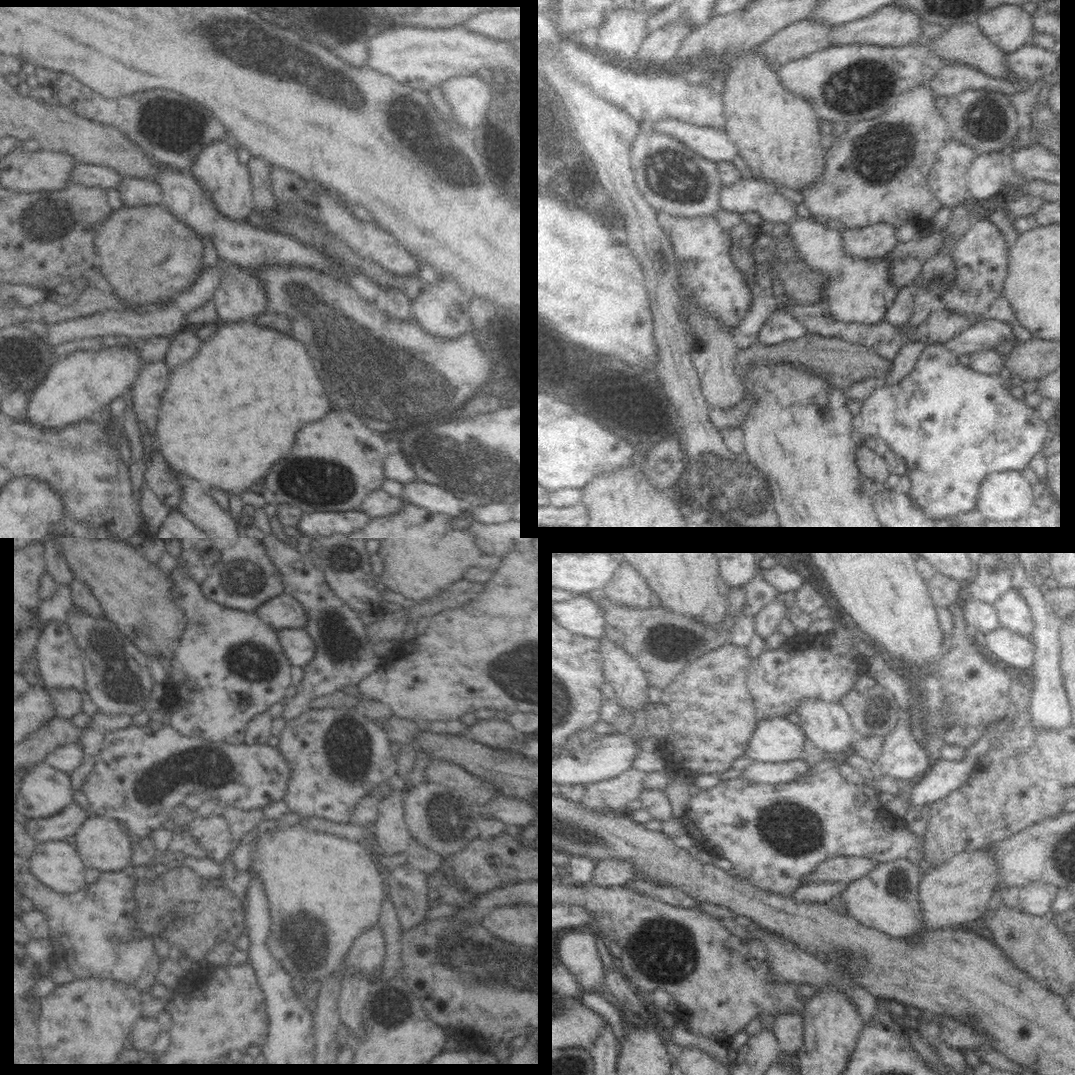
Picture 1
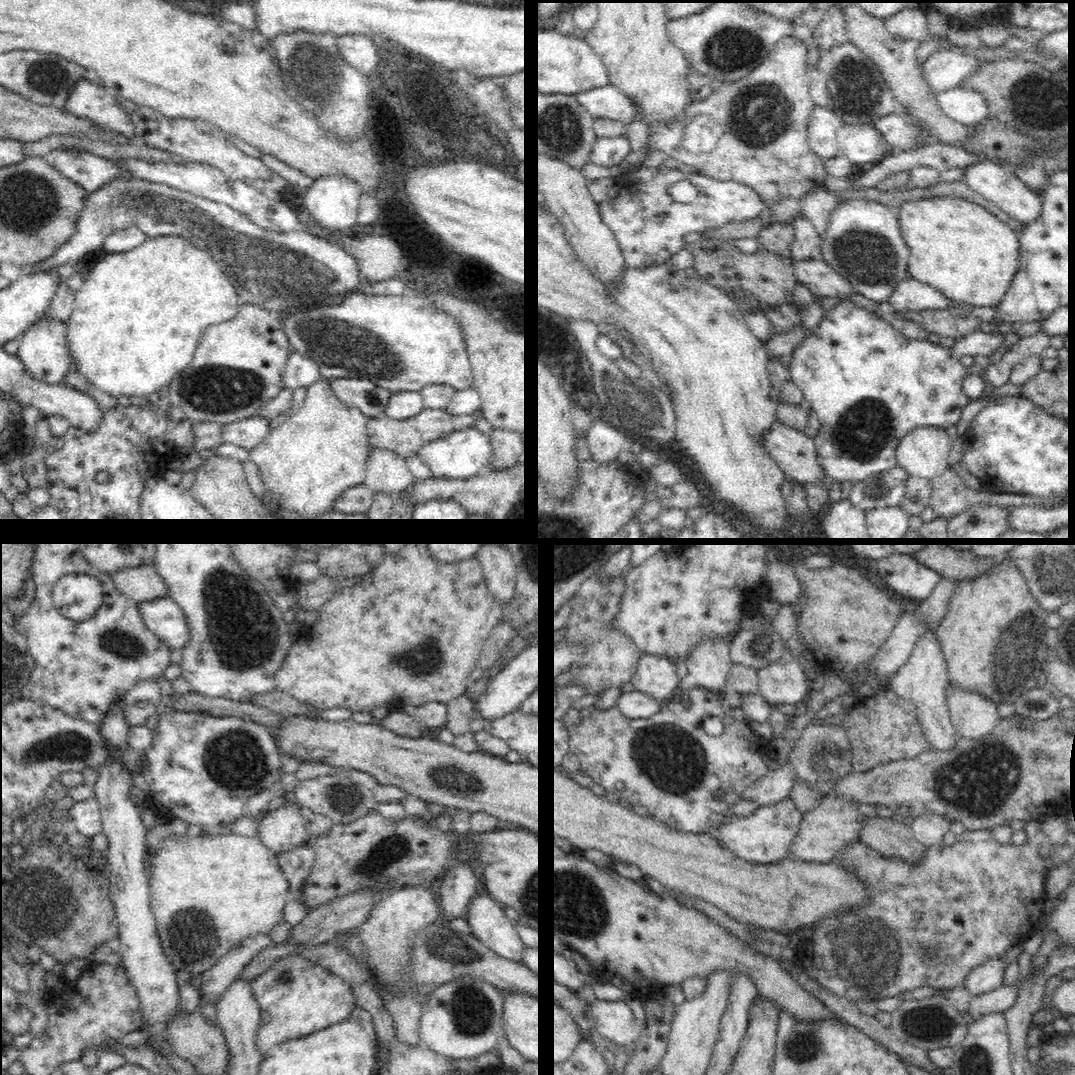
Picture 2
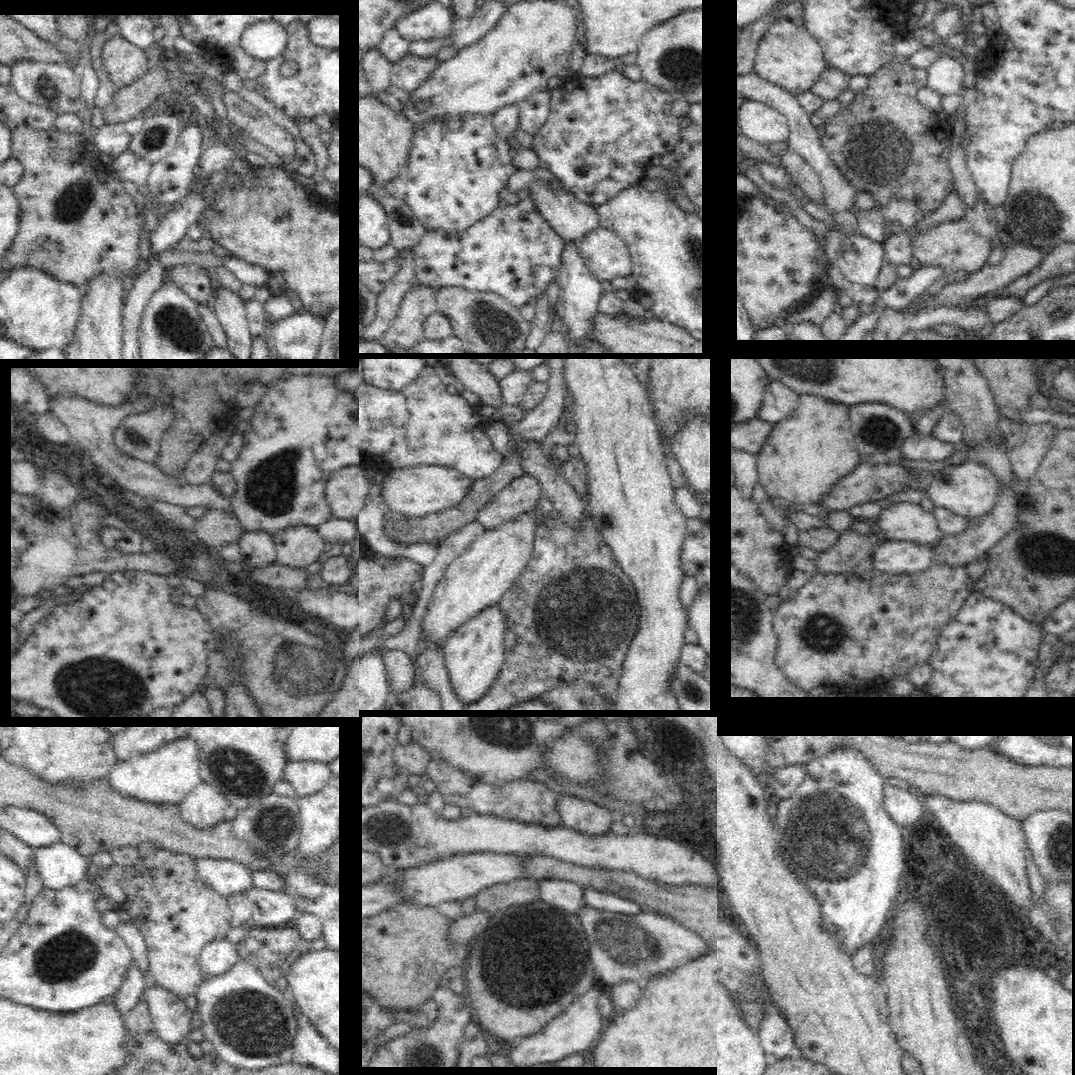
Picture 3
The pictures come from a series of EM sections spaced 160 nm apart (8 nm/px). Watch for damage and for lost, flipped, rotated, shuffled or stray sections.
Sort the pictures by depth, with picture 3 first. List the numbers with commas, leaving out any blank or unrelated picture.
3, 2, 1

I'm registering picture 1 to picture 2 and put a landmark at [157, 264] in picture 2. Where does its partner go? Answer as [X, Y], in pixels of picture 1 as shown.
[260, 345]

